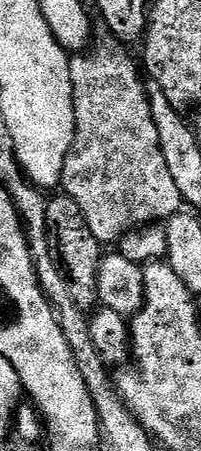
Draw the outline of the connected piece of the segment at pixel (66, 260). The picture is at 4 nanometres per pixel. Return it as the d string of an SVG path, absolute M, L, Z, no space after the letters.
M52 196L47 203L47 238L53 259L65 275L65 283L69 283L69 291L73 295L73 303L84 311L96 308L99 301L99 259L101 256L101 244L89 229L85 221L82 209L69 196Z

